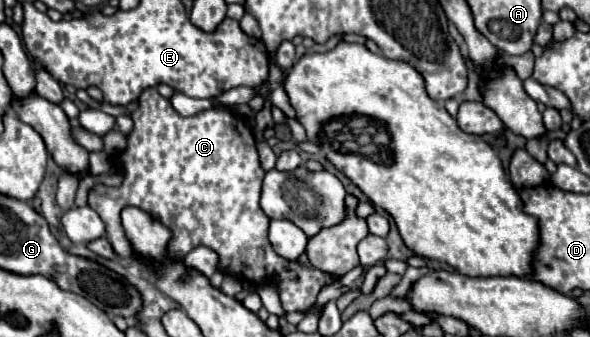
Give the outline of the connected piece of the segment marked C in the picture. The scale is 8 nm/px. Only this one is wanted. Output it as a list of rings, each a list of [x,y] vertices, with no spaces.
[[[147,88],[139,98],[137,110],[131,112],[131,120],[133,120],[133,130],[127,136],[127,148],[117,156],[119,166],[123,170],[123,182],[119,186],[95,184],[89,190],[89,200],[87,200],[87,204],[103,218],[107,240],[111,242],[113,252],[119,258],[133,260],[151,278],[155,278],[157,274],[157,262],[151,258],[141,258],[133,250],[121,226],[121,210],[127,206],[135,206],[171,230],[171,240],[167,244],[167,258],[169,258],[167,262],[181,260],[195,246],[207,246],[219,254],[219,266],[217,266],[219,272],[237,276],[237,280],[251,280],[253,284],[273,280],[285,312],[309,310],[317,302],[319,292],[337,280],[333,274],[323,274],[323,270],[315,270],[315,266],[303,266],[297,260],[287,262],[285,258],[279,258],[271,248],[267,238],[269,218],[267,214],[263,214],[259,206],[261,182],[265,170],[261,168],[255,148],[255,136],[247,118],[233,114],[231,108],[227,106],[213,106],[191,118],[183,118],[175,112],[171,102],[163,98],[155,88]]]

